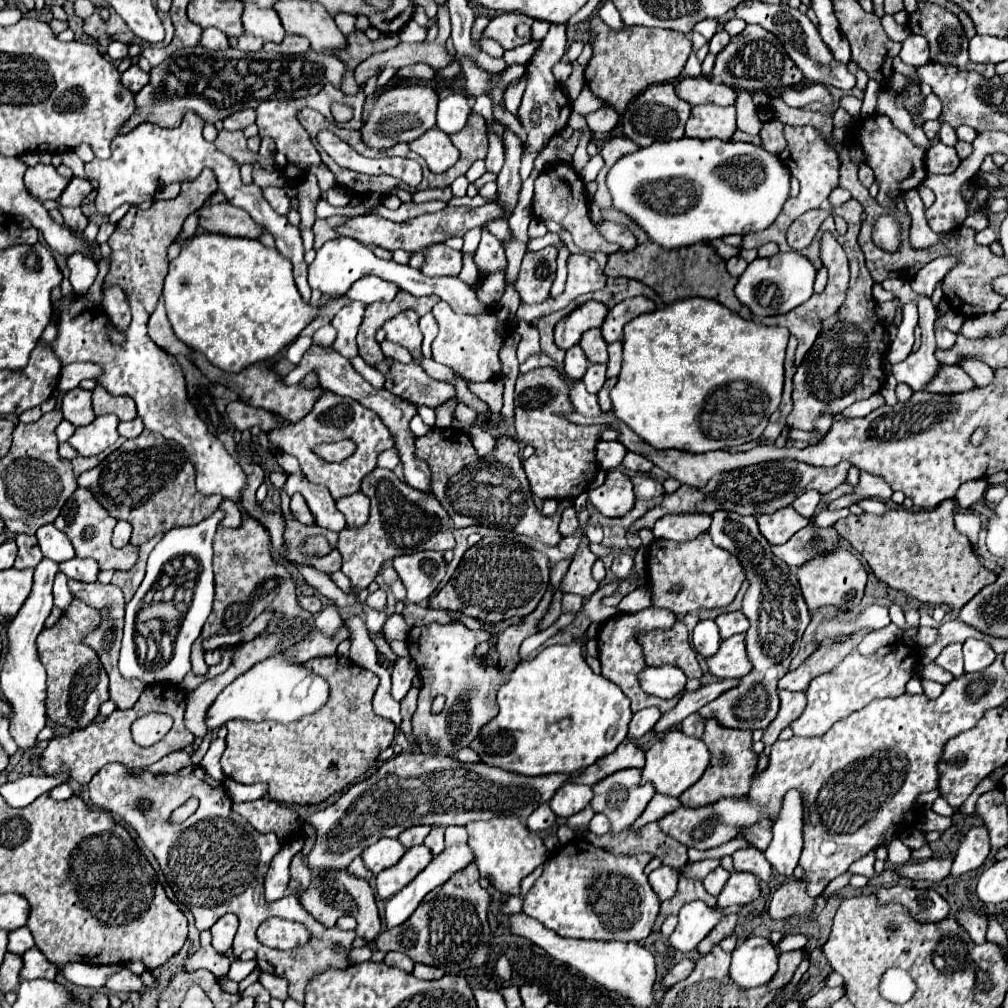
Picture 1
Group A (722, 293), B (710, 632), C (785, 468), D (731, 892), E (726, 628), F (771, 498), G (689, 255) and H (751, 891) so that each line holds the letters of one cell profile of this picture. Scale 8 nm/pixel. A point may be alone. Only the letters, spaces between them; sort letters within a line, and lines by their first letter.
A G
B
C F
D H
E

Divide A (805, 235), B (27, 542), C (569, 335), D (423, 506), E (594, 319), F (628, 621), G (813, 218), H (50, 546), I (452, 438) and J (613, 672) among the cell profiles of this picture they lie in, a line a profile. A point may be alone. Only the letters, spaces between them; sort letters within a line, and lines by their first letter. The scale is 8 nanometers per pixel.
A G
B
C E
D
F J
H
I

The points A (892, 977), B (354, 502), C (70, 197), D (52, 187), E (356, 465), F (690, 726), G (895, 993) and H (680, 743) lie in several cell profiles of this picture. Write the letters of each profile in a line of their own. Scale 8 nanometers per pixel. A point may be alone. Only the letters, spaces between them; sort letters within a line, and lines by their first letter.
A G
B
C
D
E
F
H

